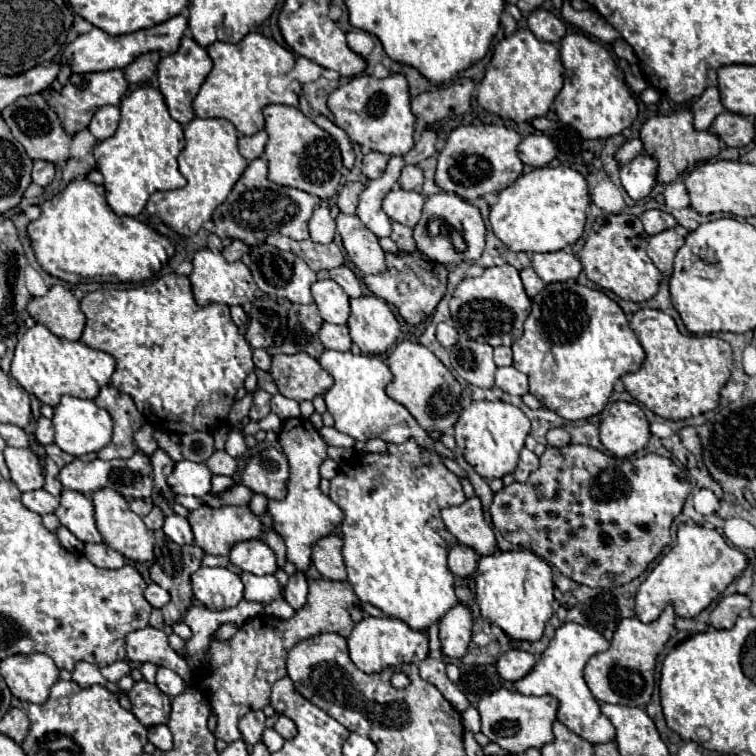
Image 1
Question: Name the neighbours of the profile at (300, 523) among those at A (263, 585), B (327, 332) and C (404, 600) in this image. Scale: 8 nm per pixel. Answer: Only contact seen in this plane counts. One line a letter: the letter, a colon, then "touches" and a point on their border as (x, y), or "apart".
A: apart
B: apart
C: touches (339, 509)

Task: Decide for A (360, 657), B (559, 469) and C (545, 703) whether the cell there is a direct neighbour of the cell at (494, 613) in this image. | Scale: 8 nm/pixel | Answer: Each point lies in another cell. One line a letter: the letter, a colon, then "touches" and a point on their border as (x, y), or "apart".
A: apart
B: touches (536, 555)
C: apart

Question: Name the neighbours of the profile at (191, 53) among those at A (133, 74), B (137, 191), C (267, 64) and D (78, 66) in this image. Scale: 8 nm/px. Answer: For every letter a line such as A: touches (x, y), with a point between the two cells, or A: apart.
A: touches (157, 66)
B: touches (167, 107)
C: touches (203, 81)
D: touches (177, 48)

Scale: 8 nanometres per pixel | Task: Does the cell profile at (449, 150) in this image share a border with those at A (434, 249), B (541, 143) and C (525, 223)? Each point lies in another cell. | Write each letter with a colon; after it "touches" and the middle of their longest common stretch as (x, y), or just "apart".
A: touches (457, 195)
B: touches (518, 153)
C: touches (511, 184)

